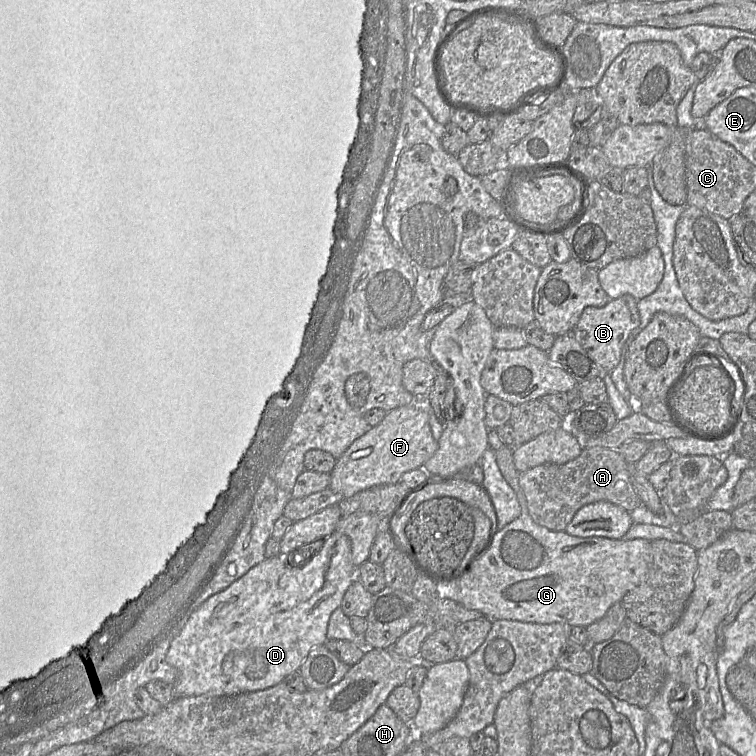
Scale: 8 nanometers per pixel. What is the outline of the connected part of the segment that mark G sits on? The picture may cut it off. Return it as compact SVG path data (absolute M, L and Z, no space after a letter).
M504 445L498 449L496 461L517 495L521 515L496 532L488 549L455 581L437 586L437 597L480 611L494 621L588 627L643 581L651 563L651 541L576 537L536 524L529 516L526 498L519 485L520 472L514 465L513 448Z

